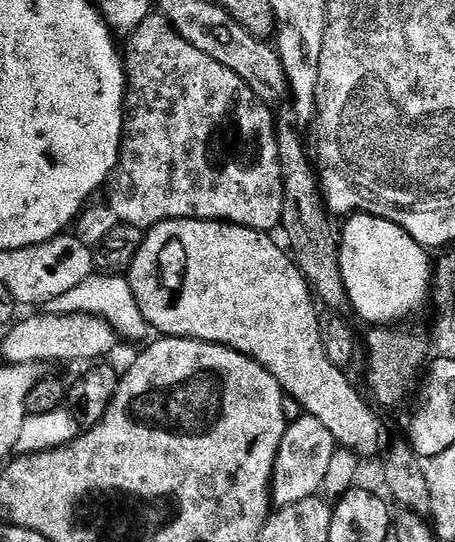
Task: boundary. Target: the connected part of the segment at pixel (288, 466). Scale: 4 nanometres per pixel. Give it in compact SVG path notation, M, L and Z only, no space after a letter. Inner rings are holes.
M303 414L300 419L286 427L283 440L273 461L270 499L279 508L293 506L309 497L314 497L324 485L324 478L329 470L337 445L331 432L323 427L319 420Z

